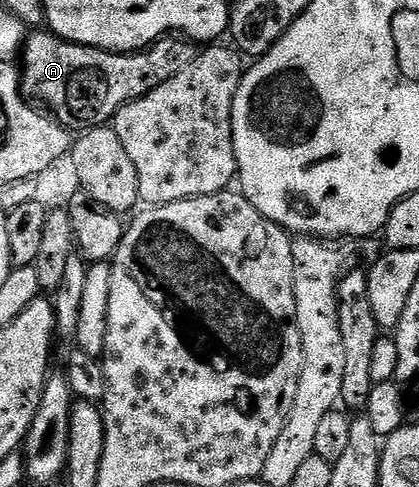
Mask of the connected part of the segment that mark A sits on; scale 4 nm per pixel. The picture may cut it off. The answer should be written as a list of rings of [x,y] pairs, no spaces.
[[[35,29],[22,46],[21,90],[28,100],[42,105],[64,127],[82,133],[90,127],[110,124],[126,103],[148,95],[157,85],[165,85],[169,77],[177,77],[181,69],[193,65],[199,53],[200,48],[192,40],[178,33],[165,35],[138,53],[116,53],[68,43],[50,30]]]

